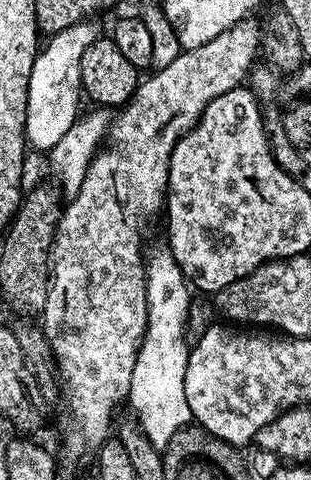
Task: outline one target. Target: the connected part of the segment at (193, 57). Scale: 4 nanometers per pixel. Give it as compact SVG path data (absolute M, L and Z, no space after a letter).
M247 19L237 21L232 27L228 27L228 31L216 35L216 39L212 39L209 43L204 43L204 47L196 47L195 49L187 49L179 52L179 57L172 58L159 73L151 72L149 74L151 77L147 81L146 78L139 80L137 91L132 94L130 100L125 105L121 106L119 113L122 114L119 117L115 116L113 118L108 130L108 145L110 141L110 149L102 147L95 152L94 158L92 158L89 167L86 169L84 183L80 183L80 191L75 197L69 198L65 202L62 210L62 218L54 236L50 290L48 291L46 306L40 315L40 326L43 332L46 333L47 341L51 345L56 373L60 378L61 384L64 386L64 401L66 397L66 405L70 408L71 415L74 416L68 418L66 421L66 442L62 445L63 451L74 461L88 456L89 453L90 456L97 454L98 446L103 445L107 437L111 436L112 421L110 425L110 416L113 415L114 408L120 403L123 404L130 394L129 387L132 383L132 371L133 367L136 366L138 348L146 330L146 261L144 260L144 253L142 257L142 228L145 227L146 221L152 220L157 213L159 216L163 212L172 151L176 147L178 140L197 125L198 118L201 117L204 107L208 107L208 103L212 103L212 99L216 99L228 91L239 88L245 82L242 80L245 79L246 72L253 67L254 56L256 58L259 56L261 39L262 31L257 20Z

